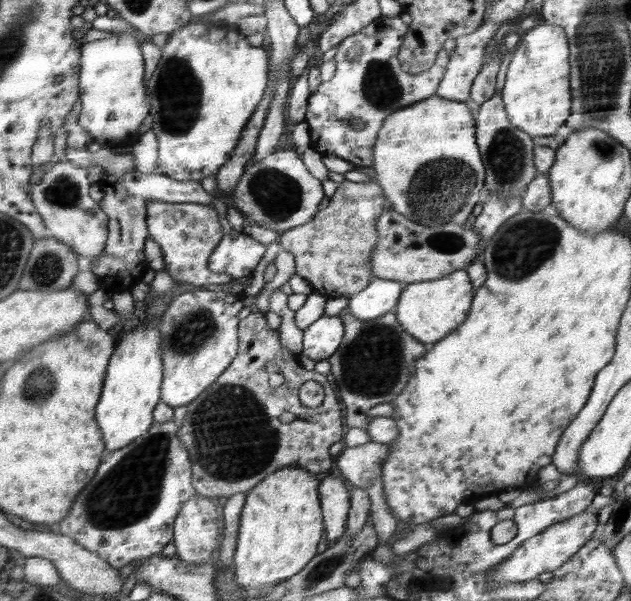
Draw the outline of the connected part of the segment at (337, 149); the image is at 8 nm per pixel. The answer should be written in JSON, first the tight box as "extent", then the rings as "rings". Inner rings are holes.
{"extent":[304,16,449,167],"rings":[[[381,16],[358,35],[343,40],[334,57],[336,70],[331,80],[321,82],[317,91],[310,94],[304,120],[310,128],[310,149],[322,156],[337,156],[348,160],[355,167],[374,166],[374,145],[383,120],[411,104],[429,99],[438,90],[439,83],[446,75],[449,63],[447,54],[438,56],[438,64],[421,74],[407,73],[398,61],[398,52],[408,25],[400,16]],[[355,44],[361,45],[360,57],[347,60],[347,50]],[[351,122],[363,122],[363,128],[355,128]]]}

